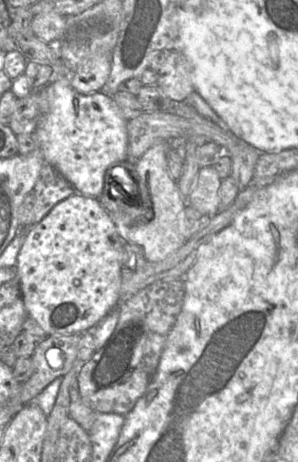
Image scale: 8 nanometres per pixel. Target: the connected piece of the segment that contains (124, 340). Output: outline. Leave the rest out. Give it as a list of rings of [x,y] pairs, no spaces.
[[[185,276],[165,278],[120,303],[120,318],[113,334],[90,360],[81,363],[77,378],[80,398],[94,412],[126,417],[135,408],[157,373],[169,333],[182,311],[185,295]]]

